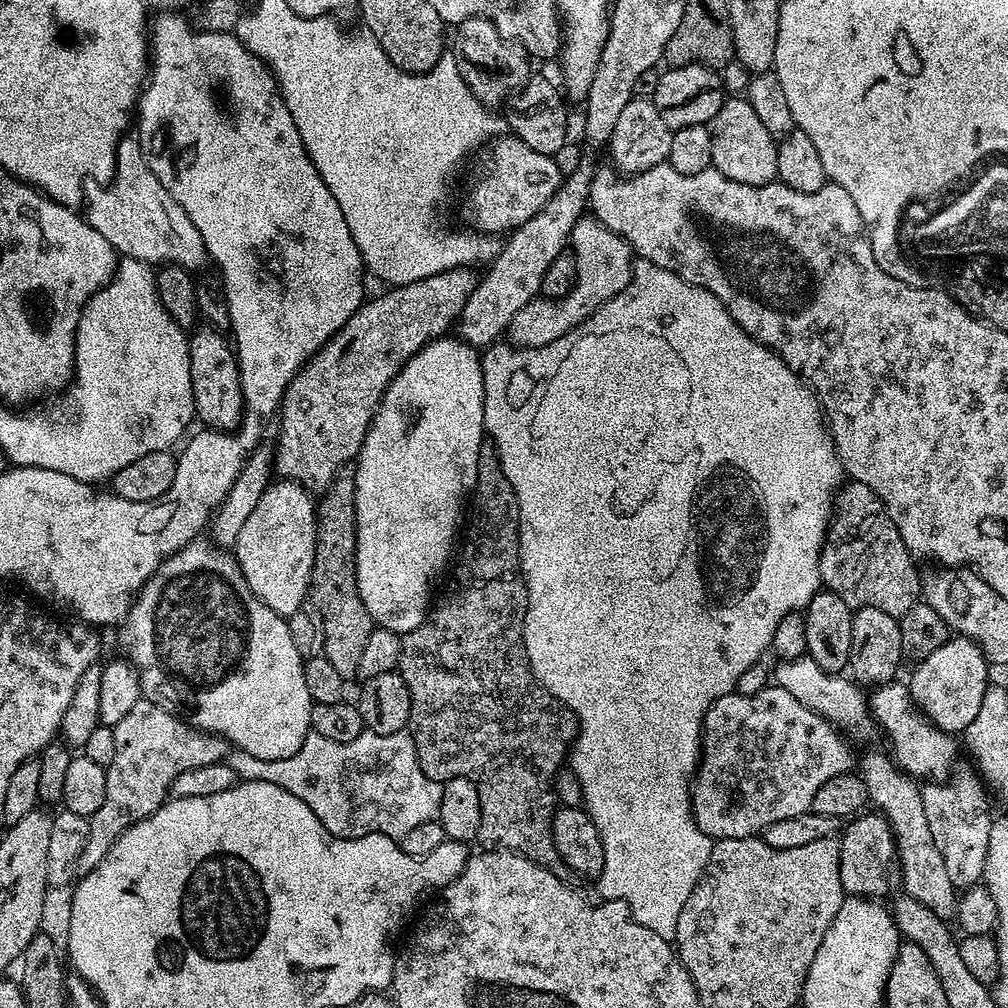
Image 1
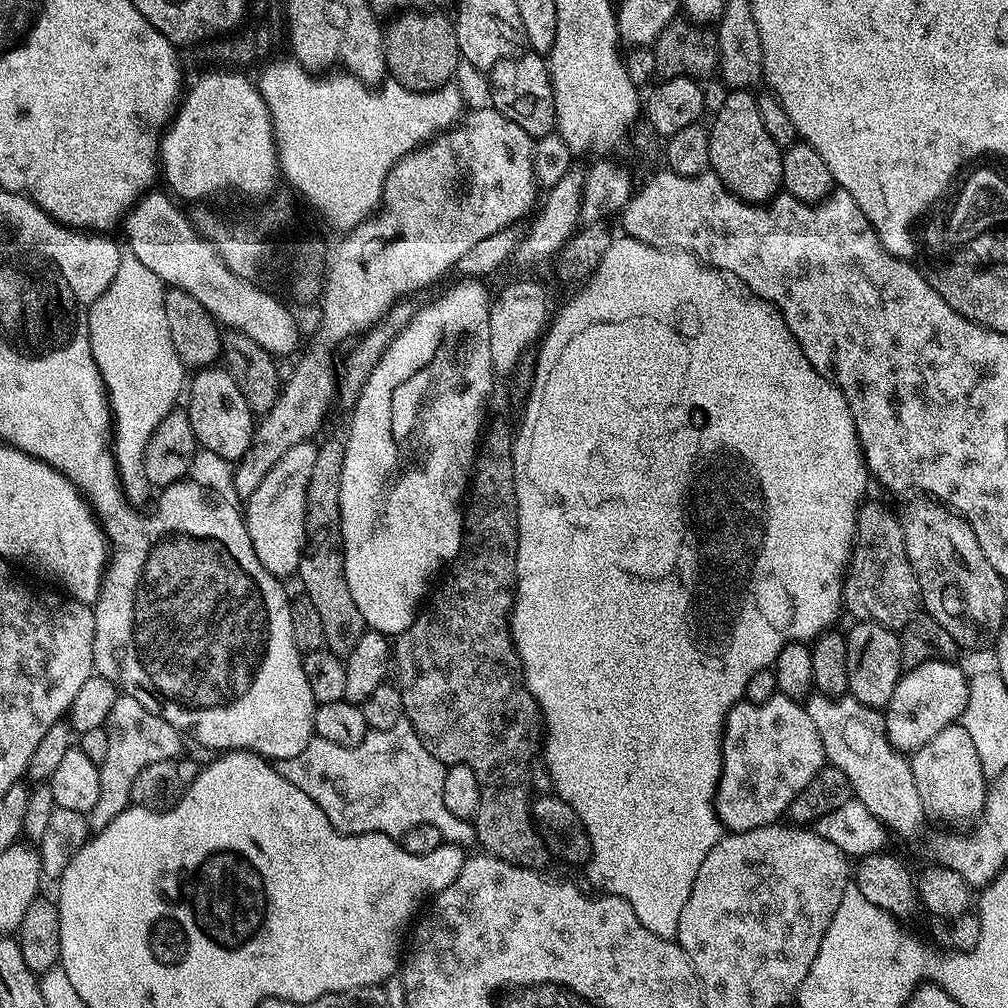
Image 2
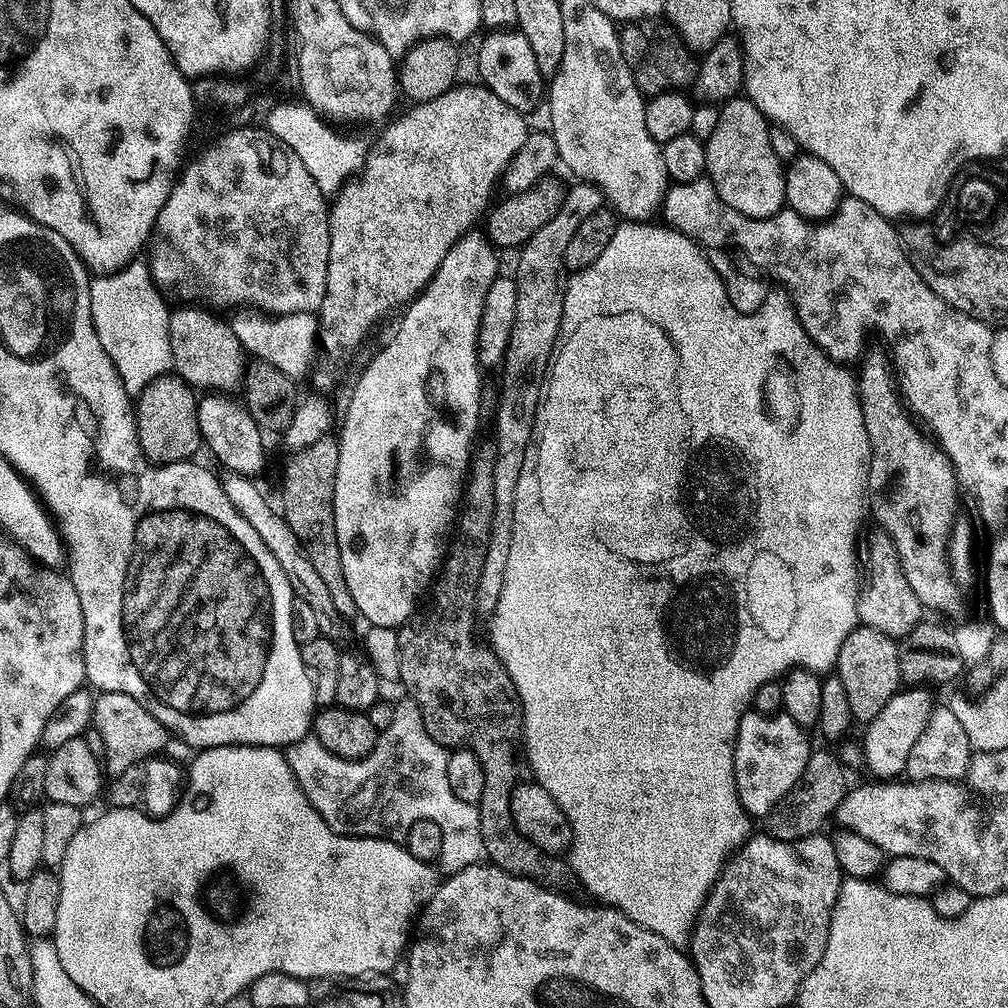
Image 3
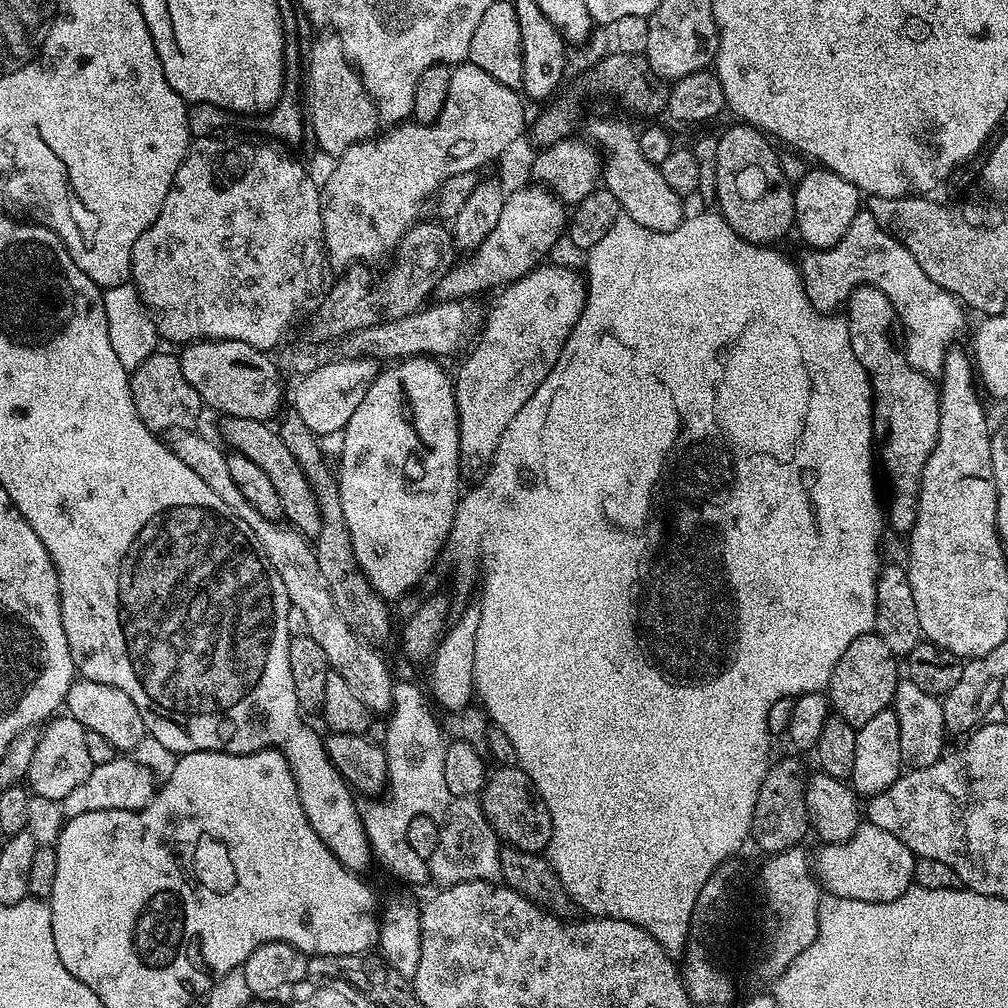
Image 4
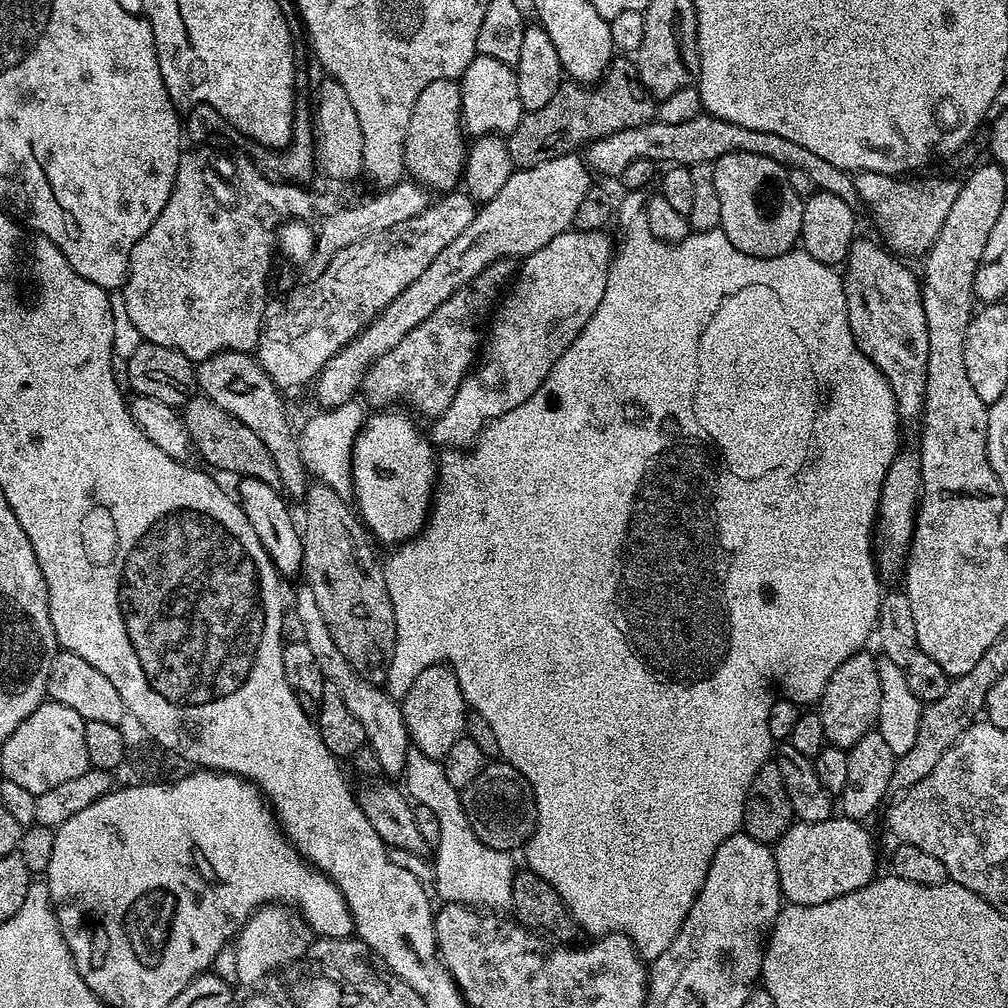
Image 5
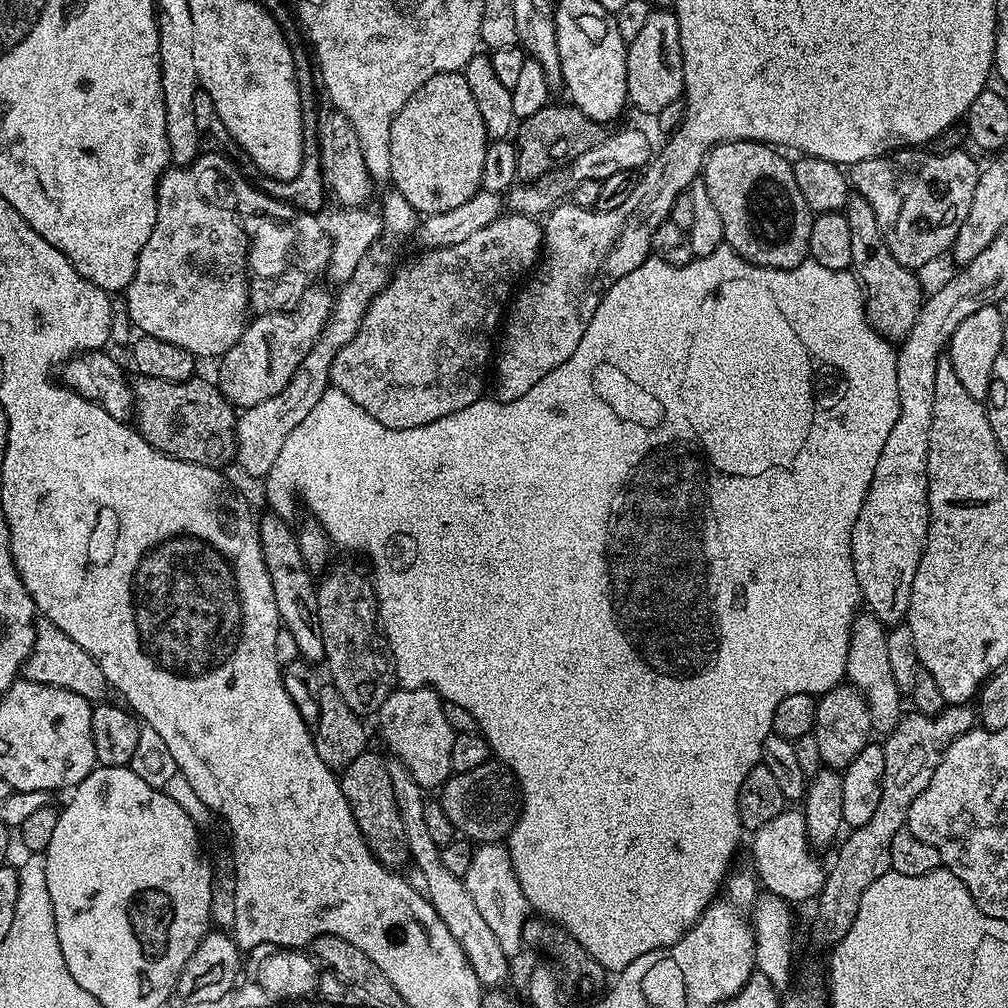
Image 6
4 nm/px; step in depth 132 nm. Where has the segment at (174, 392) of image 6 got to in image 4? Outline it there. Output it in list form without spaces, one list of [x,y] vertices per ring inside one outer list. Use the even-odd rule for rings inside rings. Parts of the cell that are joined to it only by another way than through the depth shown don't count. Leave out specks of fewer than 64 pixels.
[[[221,415],[218,421],[220,421],[221,436],[219,439],[229,449],[241,452],[246,458],[250,458],[250,462],[256,463],[270,477],[270,482],[274,490],[278,490],[278,498],[282,502],[283,519],[303,536],[315,538],[318,530],[322,530],[322,514],[318,498],[314,498],[314,490],[310,486],[308,476],[302,474],[302,466],[298,466],[294,454],[290,454],[290,446],[282,442],[279,431],[271,423],[249,418]]]

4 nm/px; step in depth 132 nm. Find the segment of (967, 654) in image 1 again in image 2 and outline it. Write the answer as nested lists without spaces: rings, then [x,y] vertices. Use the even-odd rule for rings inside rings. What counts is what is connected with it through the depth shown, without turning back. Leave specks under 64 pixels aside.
[[[951,660],[926,662],[917,668],[907,669],[901,675],[888,707],[883,709],[885,730],[889,742],[903,754],[918,751],[934,734],[946,730],[950,723],[963,717],[967,706],[969,673],[959,668],[959,663]]]

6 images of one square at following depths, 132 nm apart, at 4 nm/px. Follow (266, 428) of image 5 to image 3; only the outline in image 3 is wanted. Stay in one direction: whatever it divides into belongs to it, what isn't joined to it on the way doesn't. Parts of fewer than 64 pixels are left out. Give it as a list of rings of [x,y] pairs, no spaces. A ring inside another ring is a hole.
[[[180,308],[177,312],[175,309],[169,315],[172,368],[175,375],[182,377],[193,389],[226,394],[243,383],[246,353],[231,323],[227,319],[219,320],[215,311],[204,308]]]

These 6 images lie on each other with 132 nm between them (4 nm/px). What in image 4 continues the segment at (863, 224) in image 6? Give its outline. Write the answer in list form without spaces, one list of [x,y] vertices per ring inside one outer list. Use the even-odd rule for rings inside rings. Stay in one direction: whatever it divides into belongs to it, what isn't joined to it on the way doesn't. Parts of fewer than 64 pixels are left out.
[[[868,284],[855,288],[848,296],[846,319],[850,330],[850,346],[854,346],[854,354],[858,362],[862,362],[872,382],[874,452],[879,467],[880,464],[884,467],[884,476],[888,479],[886,524],[889,529],[907,534],[916,521],[922,470],[938,438],[940,390],[933,377],[908,364],[902,336],[898,331],[896,311],[882,290]]]

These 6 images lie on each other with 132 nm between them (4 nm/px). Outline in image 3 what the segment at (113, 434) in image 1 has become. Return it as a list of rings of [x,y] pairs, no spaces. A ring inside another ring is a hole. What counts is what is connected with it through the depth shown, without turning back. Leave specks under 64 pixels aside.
[[[137,258],[122,270],[108,276],[96,276],[90,283],[90,314],[102,350],[110,354],[110,362],[122,378],[129,394],[139,394],[154,378],[172,368],[170,354],[170,307],[152,278],[151,267]]]

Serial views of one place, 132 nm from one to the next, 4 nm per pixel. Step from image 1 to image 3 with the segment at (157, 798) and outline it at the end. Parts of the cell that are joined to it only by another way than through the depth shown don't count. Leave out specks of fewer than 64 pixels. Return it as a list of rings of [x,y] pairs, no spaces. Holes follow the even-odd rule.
[[[100,692],[92,702],[92,723],[102,734],[105,742],[105,754],[102,757],[109,773],[115,774],[134,766],[134,762],[155,757],[164,748],[164,743],[170,739],[170,733],[164,725],[159,724],[130,694],[125,692]]]

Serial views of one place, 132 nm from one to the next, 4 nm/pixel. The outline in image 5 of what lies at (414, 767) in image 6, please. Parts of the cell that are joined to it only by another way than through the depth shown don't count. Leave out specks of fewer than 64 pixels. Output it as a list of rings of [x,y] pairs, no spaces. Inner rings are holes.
[[[435,664],[422,670],[422,674],[414,678],[410,690],[400,700],[400,709],[415,751],[439,761],[443,761],[450,746],[454,746],[454,742],[465,735],[464,719],[470,716],[462,686],[458,686],[458,678],[446,664]]]

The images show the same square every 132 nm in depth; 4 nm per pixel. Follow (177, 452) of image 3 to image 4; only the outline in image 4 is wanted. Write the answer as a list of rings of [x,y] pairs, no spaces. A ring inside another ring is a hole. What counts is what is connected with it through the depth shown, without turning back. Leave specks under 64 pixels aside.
[[[163,350],[153,352],[150,358],[146,358],[146,362],[142,362],[138,367],[131,369],[130,379],[132,382],[132,397],[134,398],[134,406],[138,410],[138,414],[142,418],[142,422],[151,432],[157,434],[175,434],[181,430],[192,430],[197,427],[196,419],[202,411],[202,403],[200,396],[190,383],[186,382],[186,377],[182,374],[182,366],[180,365],[179,355]]]

